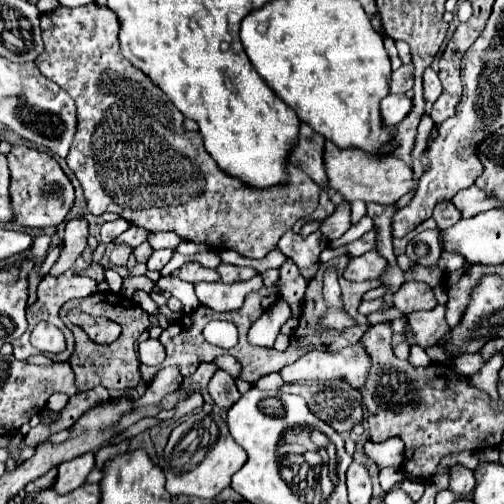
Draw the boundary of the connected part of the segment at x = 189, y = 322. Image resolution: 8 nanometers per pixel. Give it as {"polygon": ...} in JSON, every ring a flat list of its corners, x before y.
{"polygon":[[200,306,196,312,184,314,178,322,170,324,160,336,166,346,162,366,178,366,182,376,190,376,196,372,200,358,212,362,218,354,224,354,226,350,208,344,202,336,202,330,210,320,222,320,222,314,208,306]]}

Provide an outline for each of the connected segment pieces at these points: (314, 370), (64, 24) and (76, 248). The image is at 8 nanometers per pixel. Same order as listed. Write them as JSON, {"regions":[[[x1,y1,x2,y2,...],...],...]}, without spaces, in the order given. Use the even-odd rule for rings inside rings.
{"regions":[[[360,344,344,348,342,352,318,352,312,350,298,358,294,364,284,366,280,376,284,382,300,382,300,380,346,380,352,388,360,388,366,380,366,372,370,370,370,358,366,356]],[[98,4,80,8,58,6,54,12,40,16,40,26,44,52,36,58,38,70,64,88,76,102,78,126,66,162,84,188,92,216,114,212,150,232,176,232,182,240,204,242,218,252,230,248,248,258,262,258,276,248,282,234,292,230,296,220,308,218,316,210,320,186,290,162,286,164,286,182,270,188,254,188,228,176,206,152,202,136,184,128,184,114,144,72,120,54,120,22,110,8]],[[70,220,66,224,64,248,60,252,60,258,50,268,50,276,60,276,74,266,78,256,86,250,86,238,88,238,88,222,86,220]]]}

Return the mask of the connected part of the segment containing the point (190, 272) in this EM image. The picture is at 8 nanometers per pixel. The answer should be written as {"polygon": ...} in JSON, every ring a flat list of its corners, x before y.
{"polygon":[[198,262,184,264,182,268,174,270,174,276,180,280,186,280,186,282,192,282,192,284,196,284,196,282,218,282,220,280,220,274,216,270,204,268]]}

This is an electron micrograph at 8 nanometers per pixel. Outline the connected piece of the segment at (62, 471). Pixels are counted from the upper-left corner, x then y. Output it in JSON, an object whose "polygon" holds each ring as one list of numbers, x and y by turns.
{"polygon":[[86,452,70,462,64,462,58,466,58,478,54,484,54,492,68,494,76,488,80,488,88,476,88,472,94,468,94,454]]}

